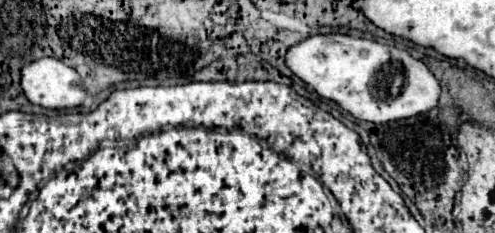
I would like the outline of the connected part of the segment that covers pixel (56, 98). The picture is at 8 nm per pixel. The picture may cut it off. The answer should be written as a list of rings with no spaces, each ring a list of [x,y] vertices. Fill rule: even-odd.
[[[42,57],[22,67],[20,85],[24,97],[44,109],[70,109],[86,99],[78,73],[56,57]]]

